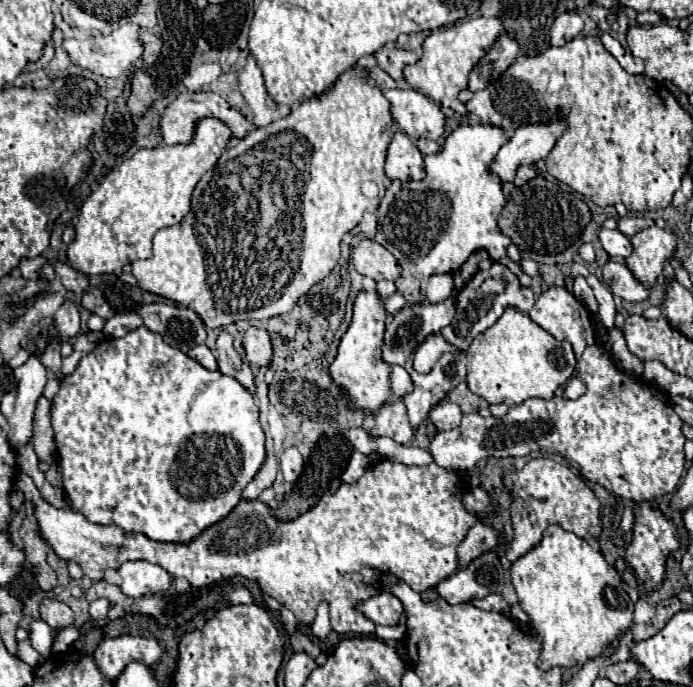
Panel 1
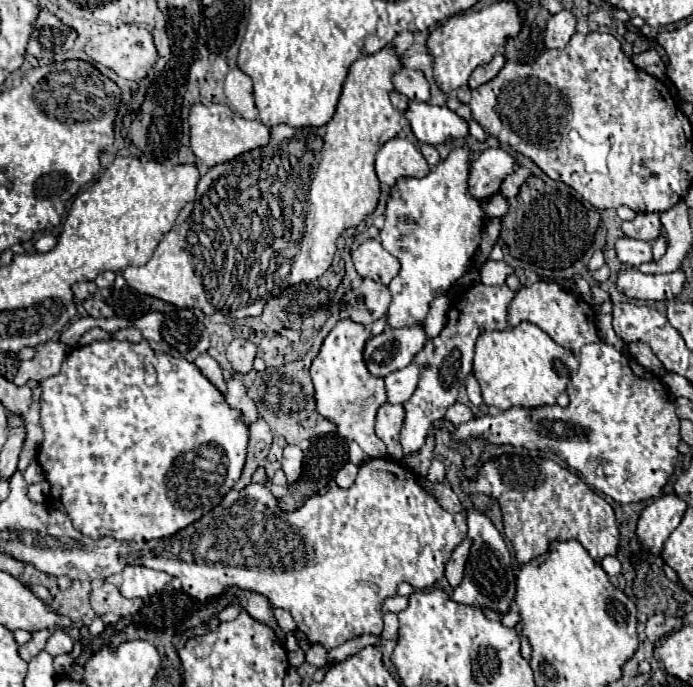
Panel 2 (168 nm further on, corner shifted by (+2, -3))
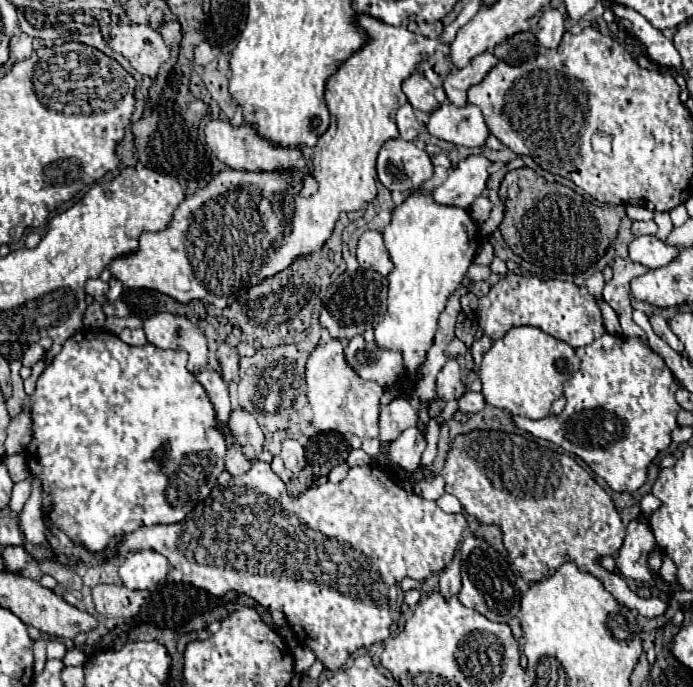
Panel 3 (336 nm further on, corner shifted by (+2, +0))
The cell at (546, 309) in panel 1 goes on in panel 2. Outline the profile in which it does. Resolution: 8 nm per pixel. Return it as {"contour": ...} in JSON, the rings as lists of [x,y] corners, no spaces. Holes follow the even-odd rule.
{"contour":[[[537,281],[529,287],[521,287],[515,293],[513,303],[509,303],[507,327],[517,327],[523,321],[529,321],[529,323],[537,325],[539,329],[543,329],[555,343],[569,349],[575,357],[579,355],[581,345],[595,343],[599,339],[597,325],[595,325],[595,311],[591,309],[591,305],[585,299],[561,289],[557,283]]]}

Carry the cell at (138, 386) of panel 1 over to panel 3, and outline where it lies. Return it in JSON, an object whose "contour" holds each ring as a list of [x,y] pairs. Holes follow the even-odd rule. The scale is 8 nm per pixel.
{"contour":[[[81,330],[75,336],[71,336],[63,350],[53,358],[53,362],[43,370],[43,374],[37,380],[37,388],[33,394],[33,440],[27,446],[27,464],[31,474],[35,474],[43,484],[43,514],[47,520],[51,520],[57,528],[61,528],[73,542],[83,542],[89,550],[101,552],[109,546],[111,538],[119,534],[133,532],[141,526],[155,526],[155,524],[177,524],[181,522],[201,500],[209,496],[209,492],[215,488],[217,476],[225,472],[225,456],[231,448],[227,440],[227,430],[221,428],[215,408],[205,392],[205,388],[197,382],[195,374],[187,370],[187,352],[181,350],[161,350],[153,344],[145,346],[129,346],[123,340],[119,340],[115,334],[109,332],[87,332]]]}

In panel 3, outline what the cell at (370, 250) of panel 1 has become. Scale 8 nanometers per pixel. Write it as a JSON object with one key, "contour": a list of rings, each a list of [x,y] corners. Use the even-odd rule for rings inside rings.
{"contour":[[[363,232],[357,244],[357,260],[361,268],[375,270],[381,276],[387,276],[393,264],[389,264],[389,254],[383,246],[381,232]]]}

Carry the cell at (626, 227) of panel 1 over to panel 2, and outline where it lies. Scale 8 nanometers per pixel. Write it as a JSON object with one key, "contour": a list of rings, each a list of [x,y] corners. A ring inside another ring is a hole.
{"contour":[[[637,213],[633,221],[623,223],[623,233],[635,239],[645,239],[645,241],[655,241],[659,237],[661,221],[659,213]]]}

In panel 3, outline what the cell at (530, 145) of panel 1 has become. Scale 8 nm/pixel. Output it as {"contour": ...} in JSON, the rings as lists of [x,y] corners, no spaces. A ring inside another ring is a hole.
{"contour":[[[481,154],[467,156],[455,168],[451,168],[449,178],[433,190],[433,198],[439,204],[461,206],[467,210],[487,188],[489,166],[491,160]]]}

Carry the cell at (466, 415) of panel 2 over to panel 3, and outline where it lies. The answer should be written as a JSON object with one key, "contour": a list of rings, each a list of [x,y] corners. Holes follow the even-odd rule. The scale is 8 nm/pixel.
{"contour":[[[467,392],[459,398],[459,412],[465,412],[465,414],[475,414],[475,412],[481,412],[485,406],[485,400],[481,394],[477,392]]]}

